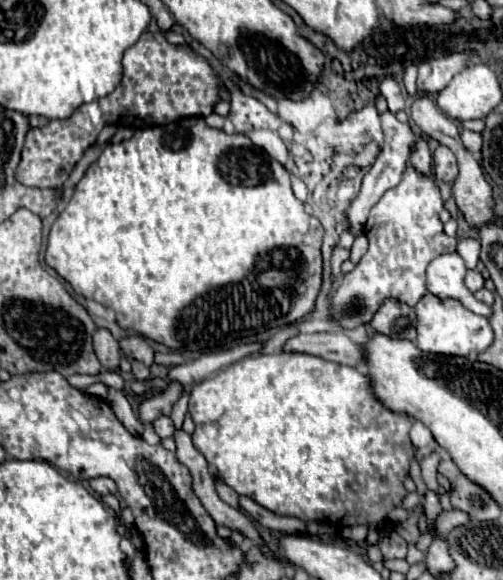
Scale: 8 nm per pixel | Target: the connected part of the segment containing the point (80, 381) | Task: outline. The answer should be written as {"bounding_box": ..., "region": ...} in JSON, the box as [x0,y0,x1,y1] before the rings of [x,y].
{"bounding_box":[67,375,103,389],"region":[[[71,375],[67,381],[73,385],[73,387],[77,387],[77,389],[87,389],[87,385],[91,385],[91,383],[97,383],[97,381],[101,381],[103,377],[101,375],[97,375],[97,377],[85,377],[85,375]]]}

